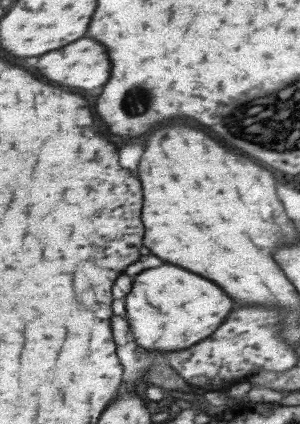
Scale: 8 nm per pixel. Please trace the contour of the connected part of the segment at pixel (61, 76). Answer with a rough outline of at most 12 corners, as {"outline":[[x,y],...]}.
{"outline":[[86,37],[44,53],[44,79],[90,89],[104,85],[106,53]]}

